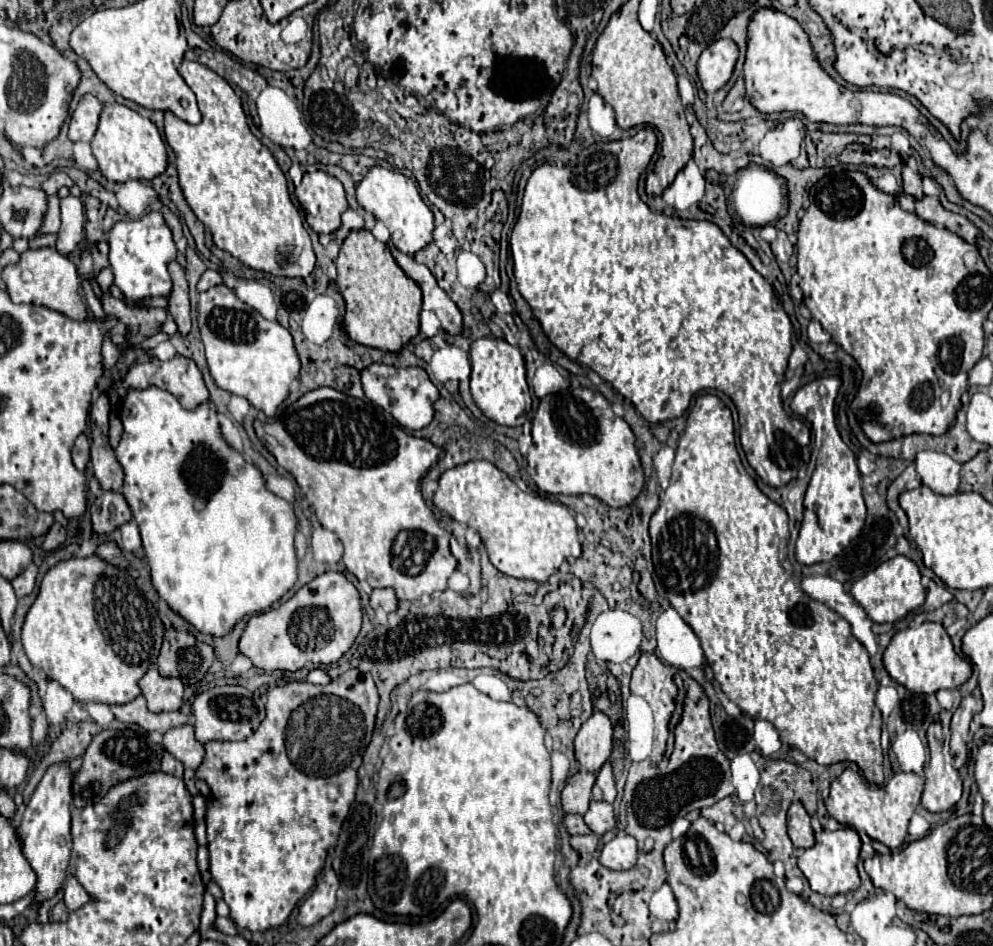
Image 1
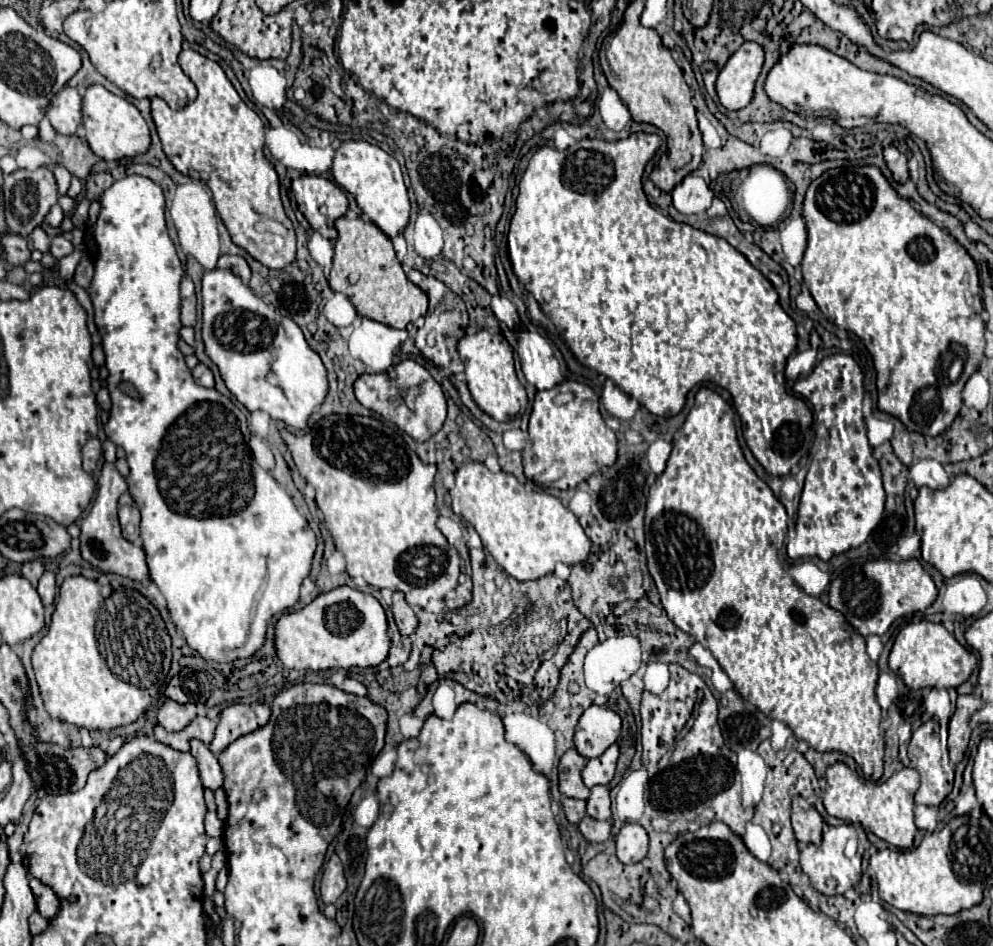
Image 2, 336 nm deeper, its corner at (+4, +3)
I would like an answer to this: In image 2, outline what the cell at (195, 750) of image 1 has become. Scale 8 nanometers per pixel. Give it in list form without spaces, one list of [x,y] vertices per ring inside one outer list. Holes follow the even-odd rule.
[[[190,740],[190,754],[196,758],[198,762],[198,770],[200,770],[200,780],[204,784],[204,788],[210,790],[218,790],[222,786],[222,770],[220,764],[216,760],[216,756],[208,750],[206,744],[202,744],[200,740]]]

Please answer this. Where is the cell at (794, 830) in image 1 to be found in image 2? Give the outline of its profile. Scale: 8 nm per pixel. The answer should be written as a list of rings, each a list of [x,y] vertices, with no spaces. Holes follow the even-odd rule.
[[[802,796],[792,798],[792,828],[798,842],[820,844],[822,842],[824,820]]]

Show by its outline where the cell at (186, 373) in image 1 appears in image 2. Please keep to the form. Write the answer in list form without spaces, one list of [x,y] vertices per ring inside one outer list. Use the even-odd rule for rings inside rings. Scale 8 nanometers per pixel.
[[[198,364],[198,366],[192,370],[192,376],[194,376],[194,380],[196,380],[200,386],[204,386],[204,388],[214,388],[214,376],[212,376],[212,372],[210,372],[204,364]]]

